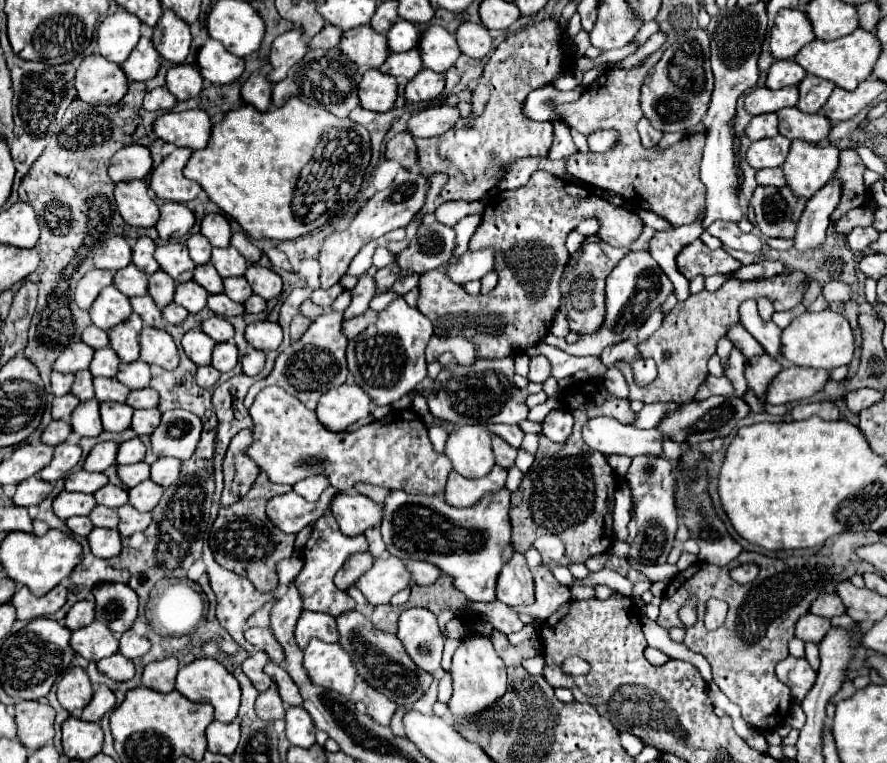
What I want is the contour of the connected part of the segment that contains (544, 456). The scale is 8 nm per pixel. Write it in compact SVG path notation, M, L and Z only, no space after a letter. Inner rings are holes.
M601 381L573 383L561 395L567 411L575 417L575 427L563 445L555 445L539 433L539 451L535 455L533 469L525 475L521 489L511 495L509 515L513 525L513 547L519 553L525 553L537 537L549 533L563 539L567 555L573 563L585 563L589 557L605 553L611 547L613 529L609 523L609 511L617 491L617 475L603 453L591 451L583 445L581 429L585 421L589 421L589 413L613 413L613 417L621 423L635 423L637 415L631 411L627 399L611 395ZM573 395L579 397L579 405L573 405Z

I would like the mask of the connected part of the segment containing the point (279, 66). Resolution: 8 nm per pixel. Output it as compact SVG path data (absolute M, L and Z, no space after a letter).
M291 29L291 31L279 35L273 41L271 55L269 55L269 61L273 65L273 71L269 73L269 81L279 83L281 79L285 79L287 71L297 61L301 61L301 57L305 57L307 51L309 51L309 47L307 47L307 41L305 41L301 29Z

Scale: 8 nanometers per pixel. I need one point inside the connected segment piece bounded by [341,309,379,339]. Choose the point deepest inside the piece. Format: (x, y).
(350, 328)

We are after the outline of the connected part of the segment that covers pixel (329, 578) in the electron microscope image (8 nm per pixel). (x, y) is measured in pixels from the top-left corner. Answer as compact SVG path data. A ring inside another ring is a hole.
M325 513L321 519L315 521L313 525L313 533L311 533L311 539L309 543L305 545L303 549L303 569L299 573L299 577L295 579L295 585L301 593L301 599L303 599L303 609L309 609L309 611L321 611L321 613L329 613L333 617L345 613L345 611L351 611L355 609L355 601L339 591L333 583L333 577L335 573L347 563L347 559L351 555L357 555L357 553L365 553L368 550L368 542L364 535L357 535L355 537L347 537L339 531L339 525L335 521L335 517L331 513Z

